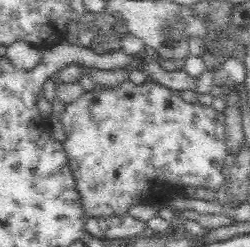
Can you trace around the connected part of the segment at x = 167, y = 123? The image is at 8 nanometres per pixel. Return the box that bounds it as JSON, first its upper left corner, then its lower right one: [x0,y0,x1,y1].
[60,79,229,216]

